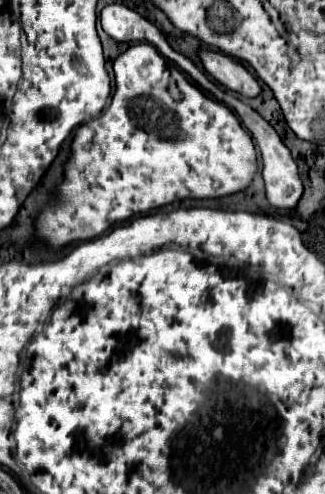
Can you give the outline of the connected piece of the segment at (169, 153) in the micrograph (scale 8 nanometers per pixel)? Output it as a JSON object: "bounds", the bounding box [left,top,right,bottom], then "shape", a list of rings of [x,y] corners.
{"bounds":[37,44,257,250],"shape":[[[135,44],[131,48],[127,48],[121,56],[117,56],[117,60],[113,62],[113,72],[115,72],[115,92],[111,98],[111,104],[97,116],[87,120],[85,124],[81,124],[74,134],[71,144],[71,158],[65,164],[63,184],[59,186],[59,200],[55,204],[49,204],[39,220],[37,220],[37,236],[43,238],[51,248],[59,250],[61,246],[73,242],[73,240],[89,240],[95,238],[99,234],[103,234],[111,224],[115,222],[123,222],[135,214],[159,208],[159,206],[167,206],[175,200],[183,200],[183,198],[219,198],[219,196],[227,196],[227,194],[235,194],[243,188],[249,186],[255,170],[257,170],[257,160],[255,160],[255,146],[251,136],[241,128],[241,122],[237,120],[237,116],[225,106],[217,106],[217,100],[205,96],[197,86],[193,86],[185,74],[181,70],[177,70],[173,64],[169,64],[153,46],[149,44]]]}

